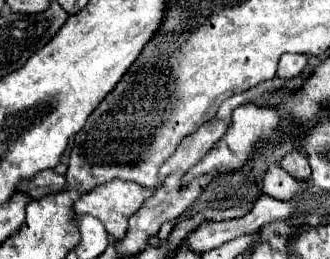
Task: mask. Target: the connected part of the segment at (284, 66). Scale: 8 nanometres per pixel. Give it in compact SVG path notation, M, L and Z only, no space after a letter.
M284 54L278 64L278 78L294 78L298 76L308 62L306 54Z

